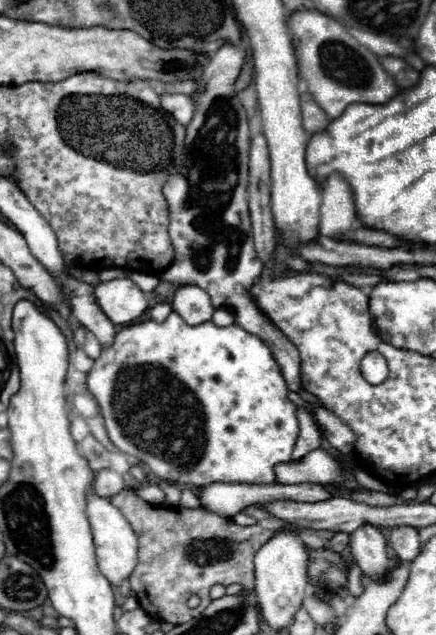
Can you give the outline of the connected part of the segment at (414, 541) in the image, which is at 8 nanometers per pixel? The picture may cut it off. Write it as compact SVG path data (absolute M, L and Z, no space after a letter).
M396 526L390 530L388 536L392 548L404 562L412 562L420 552L420 540L418 540L418 528L414 526Z

